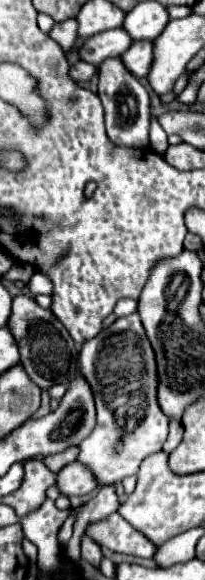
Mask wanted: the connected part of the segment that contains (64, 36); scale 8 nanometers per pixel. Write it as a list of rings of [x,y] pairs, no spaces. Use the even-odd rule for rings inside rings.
[[[69,19],[65,23],[55,23],[53,29],[49,31],[49,37],[55,39],[65,53],[69,53],[75,47],[77,39],[79,39],[79,35],[77,35],[77,21]]]

